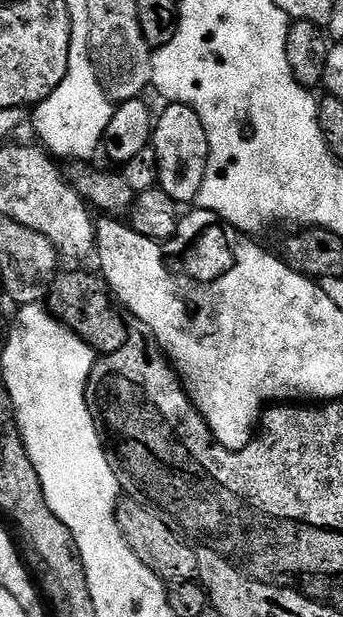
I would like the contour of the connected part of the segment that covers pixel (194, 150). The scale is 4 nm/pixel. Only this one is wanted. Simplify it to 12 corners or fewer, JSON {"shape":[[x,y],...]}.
{"shape":[[182,103],[155,119],[157,182],[196,204],[207,173],[203,121]]}

